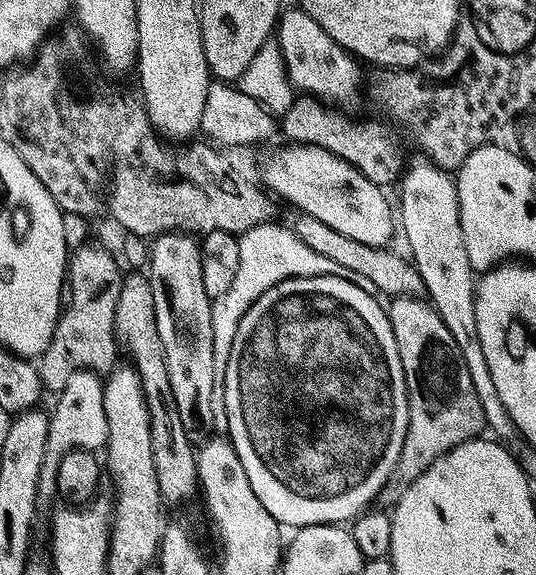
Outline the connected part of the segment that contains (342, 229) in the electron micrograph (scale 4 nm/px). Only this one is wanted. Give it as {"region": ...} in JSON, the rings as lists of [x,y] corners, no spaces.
{"region":[[[287,142],[277,150],[278,157],[272,163],[263,162],[260,167],[263,179],[261,182],[275,196],[278,194],[280,198],[287,199],[292,206],[298,207],[294,209],[301,214],[316,217],[316,221],[324,221],[324,225],[336,229],[336,233],[344,233],[344,237],[352,237],[352,241],[358,241],[360,245],[385,248],[394,231],[396,235],[396,215],[395,212],[394,215],[390,212],[390,203],[386,200],[387,192],[368,181],[368,177],[364,177],[364,173],[360,173],[351,163],[336,157],[328,149],[307,143]]]}

